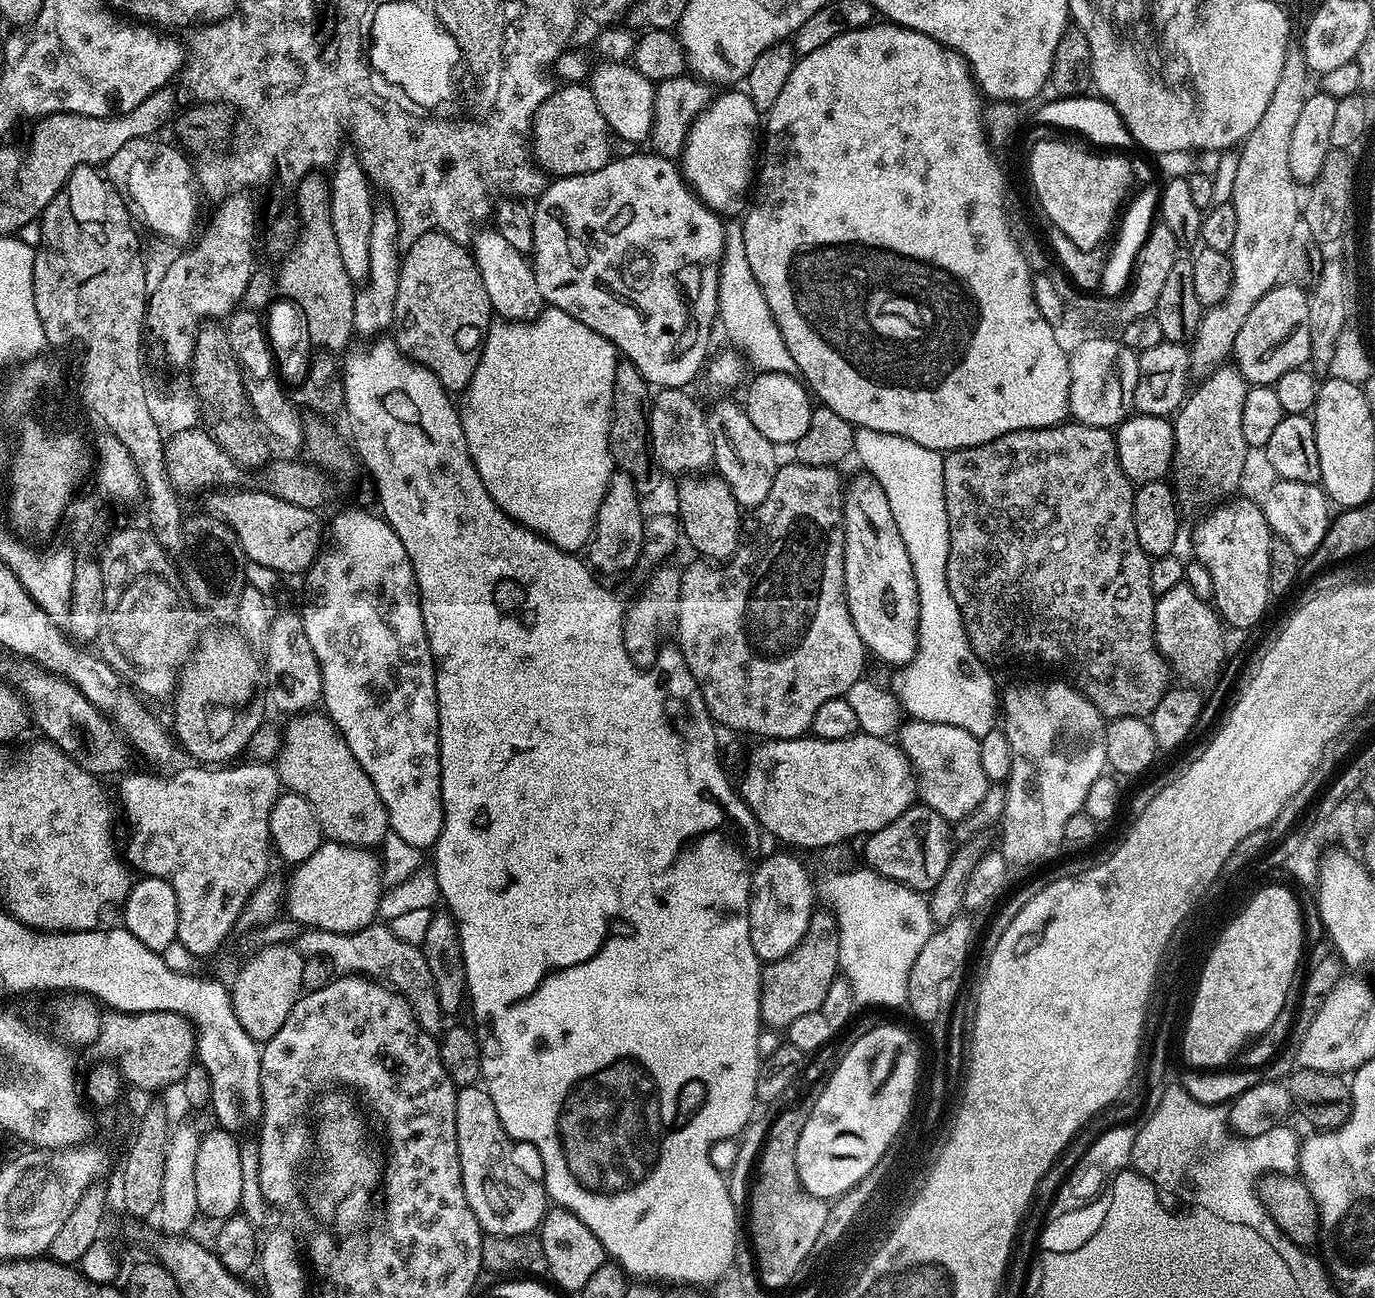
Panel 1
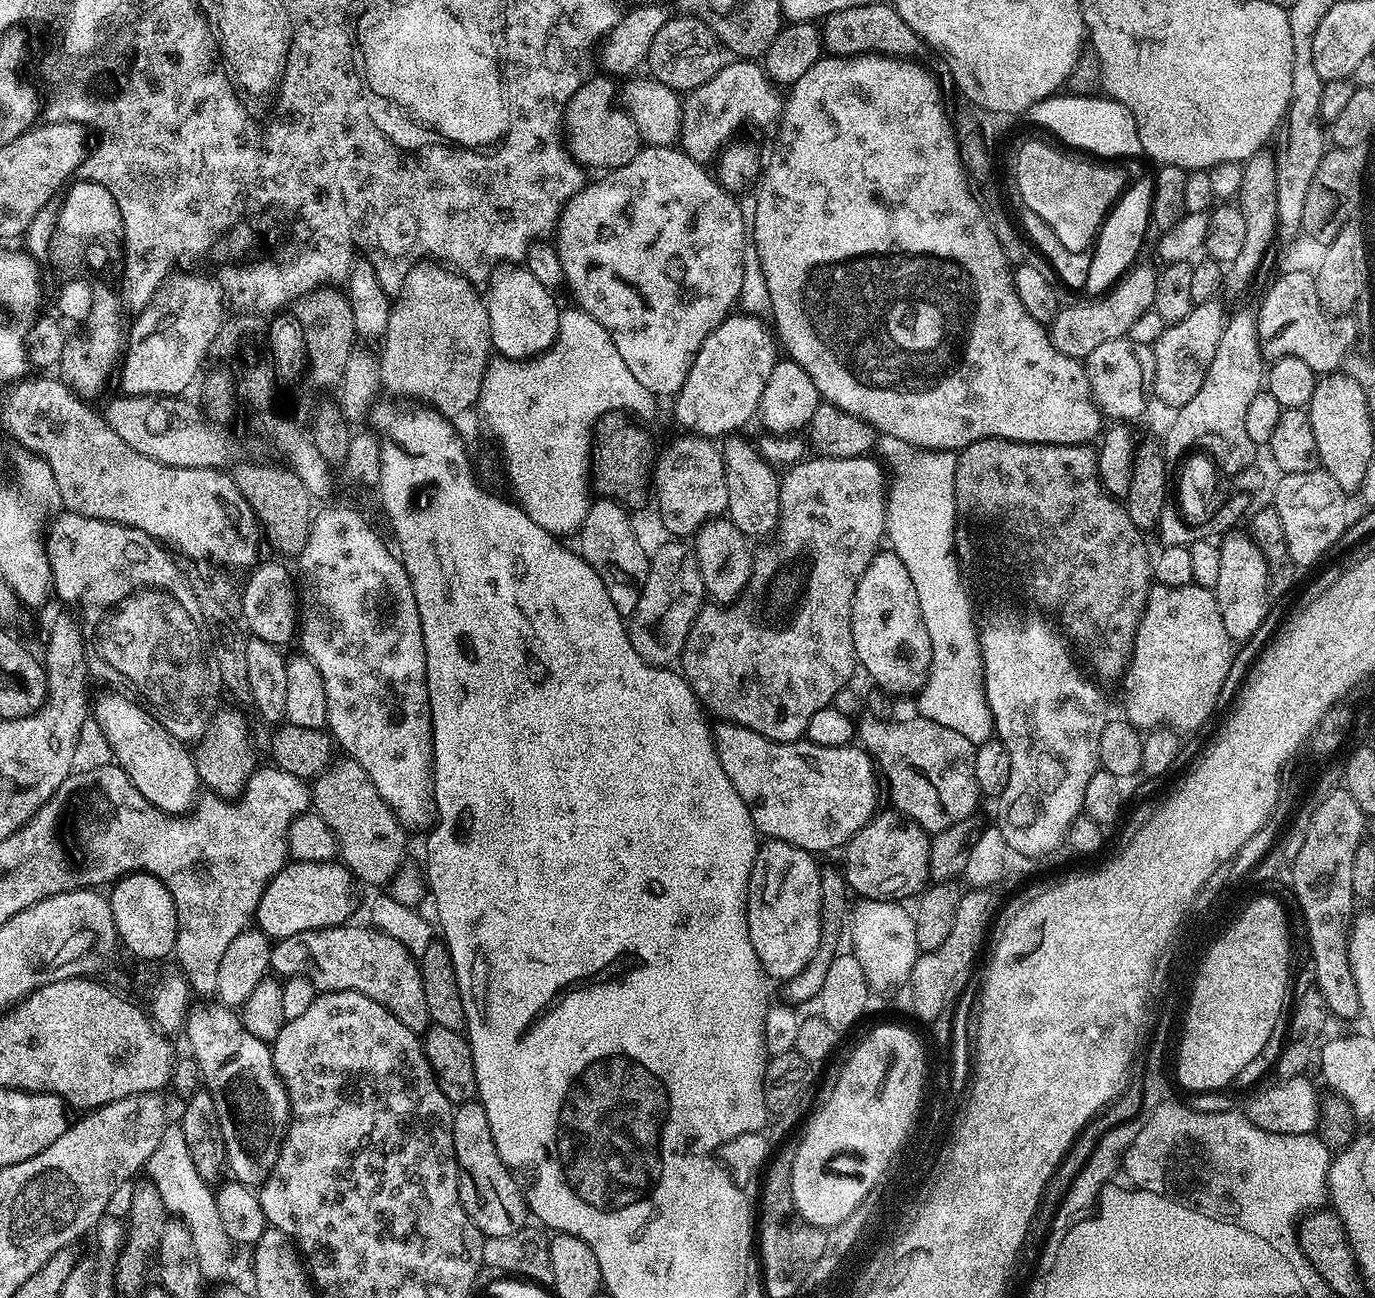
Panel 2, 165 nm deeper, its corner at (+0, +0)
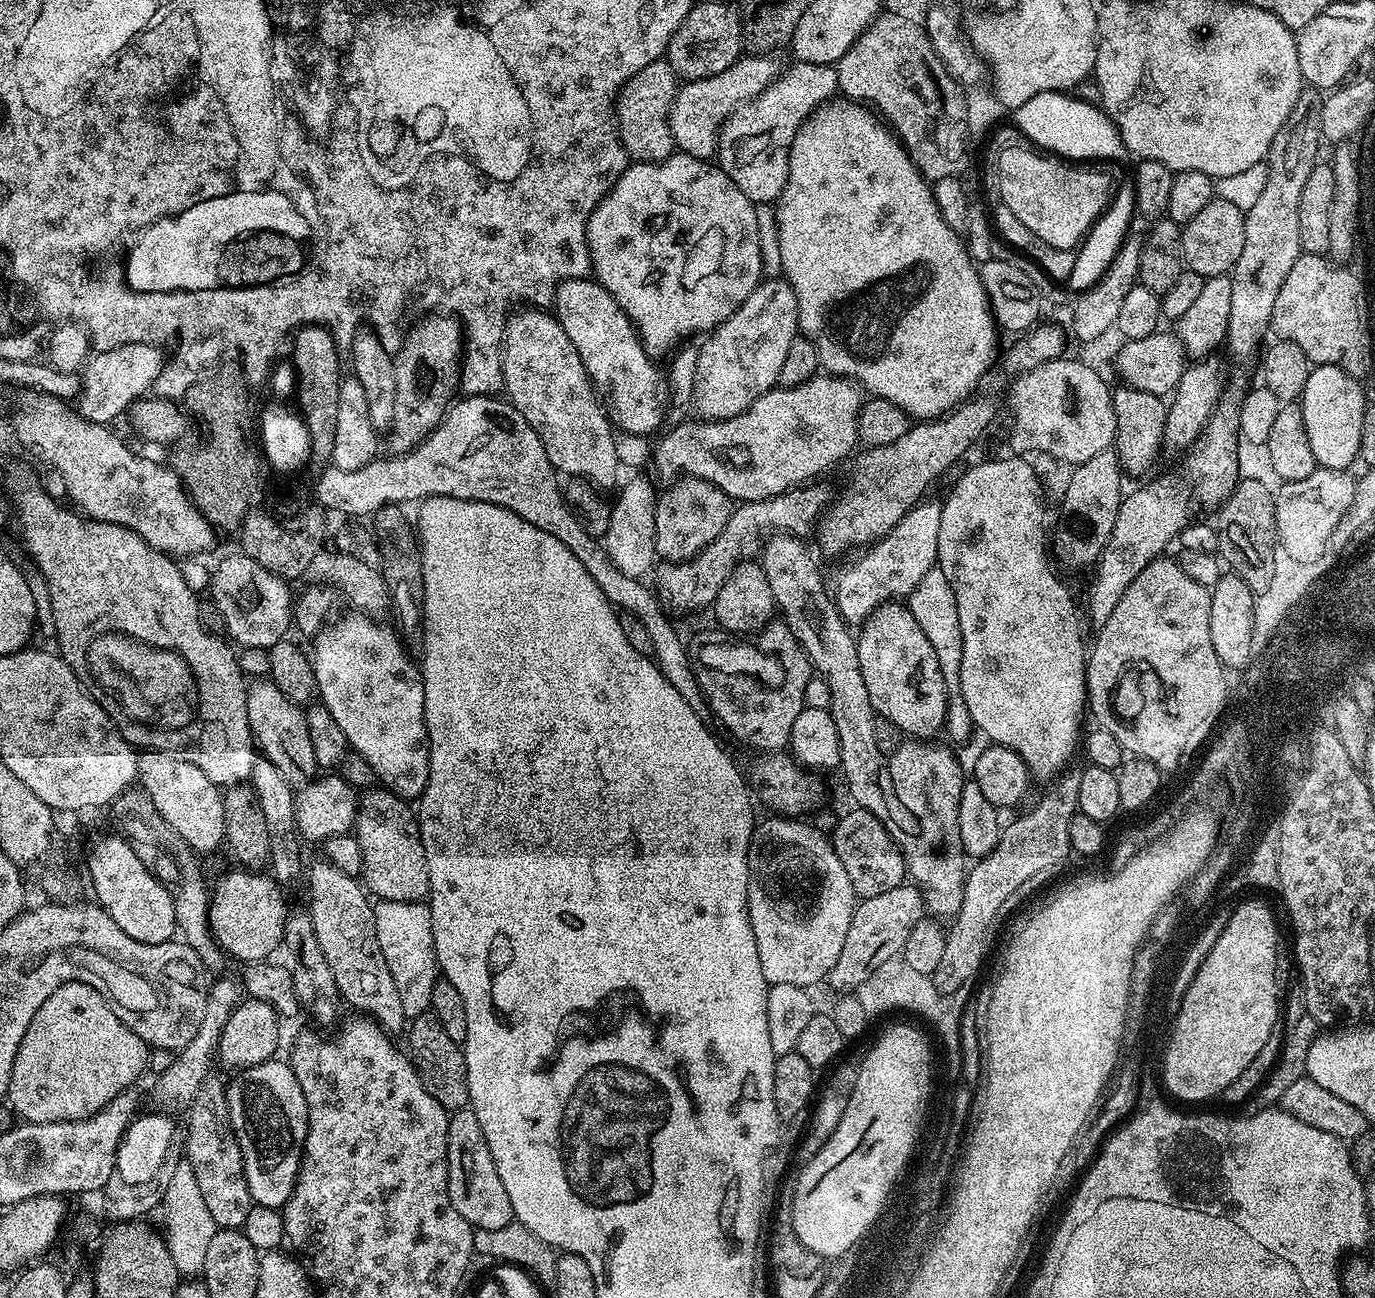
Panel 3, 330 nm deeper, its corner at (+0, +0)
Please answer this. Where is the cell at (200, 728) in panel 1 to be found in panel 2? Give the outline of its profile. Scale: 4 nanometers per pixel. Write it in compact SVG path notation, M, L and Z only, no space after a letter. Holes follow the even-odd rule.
M227 710L217 712L211 727L201 737L202 744L194 748L196 773L200 776L201 785L211 795L220 796L229 802L239 801L247 792L250 778L258 767L256 761L258 752L250 735L249 721L244 721L243 711L234 711L236 712L227 712Z

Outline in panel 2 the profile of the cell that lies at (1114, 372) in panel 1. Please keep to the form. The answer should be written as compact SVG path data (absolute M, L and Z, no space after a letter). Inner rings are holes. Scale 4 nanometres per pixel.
M1130 339L1102 342L1094 354L1086 357L1088 381L1092 396L1096 399L1101 413L1112 422L1136 420L1148 408L1150 400L1150 377L1154 371L1154 358L1149 345L1139 344Z

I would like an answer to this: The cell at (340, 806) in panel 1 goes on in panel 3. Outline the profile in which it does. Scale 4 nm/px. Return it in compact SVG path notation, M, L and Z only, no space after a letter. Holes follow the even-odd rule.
M383 786L367 789L358 800L354 835L358 846L361 847L363 887L377 901L389 900L390 902L414 903L423 901L427 897L428 871L426 870L426 854L420 837L420 822L413 805L409 801L405 800L403 796L397 796L395 792Z

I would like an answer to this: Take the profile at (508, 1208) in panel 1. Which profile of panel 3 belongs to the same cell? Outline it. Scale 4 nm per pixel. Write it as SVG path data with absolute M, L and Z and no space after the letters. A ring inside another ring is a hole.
M471 1107L455 1109L448 1118L448 1189L454 1210L475 1229L498 1229L513 1221L510 1198Z

